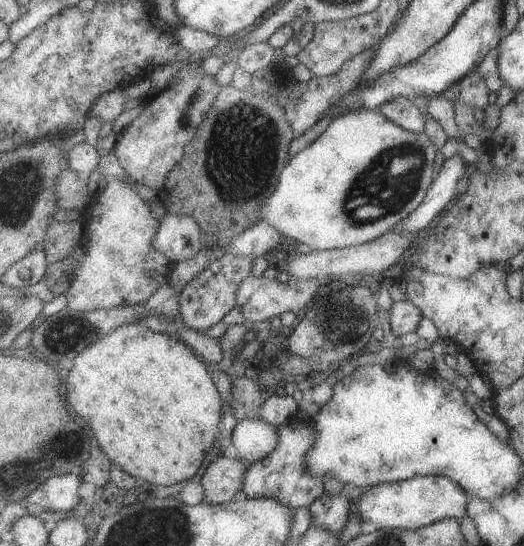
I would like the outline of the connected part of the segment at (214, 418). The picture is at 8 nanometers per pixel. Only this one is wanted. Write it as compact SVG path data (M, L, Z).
M143 323L125 324L108 336L103 337L103 339L98 340L96 344L87 347L82 354L74 359L74 362L75 365L69 371L67 378L66 393L71 410L75 413L75 409L77 409L77 414L84 419L83 421L93 427L94 435L99 439L101 447L105 449L105 453L117 465L123 467L125 471L128 471L140 481L155 483L155 485L175 485L175 483L187 482L199 473L209 449L217 444L217 435L219 429L221 429L224 416L224 401L218 384L214 380L214 374L210 372L209 364L205 359L199 357L198 353L189 344L181 339L169 337L163 332L156 332Z

